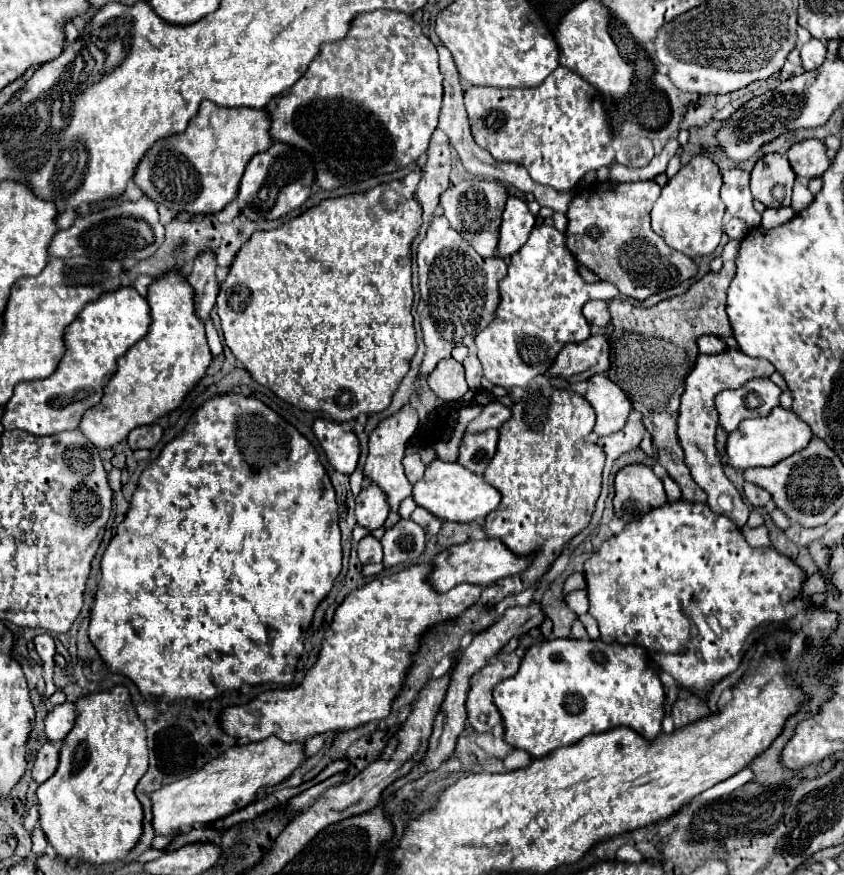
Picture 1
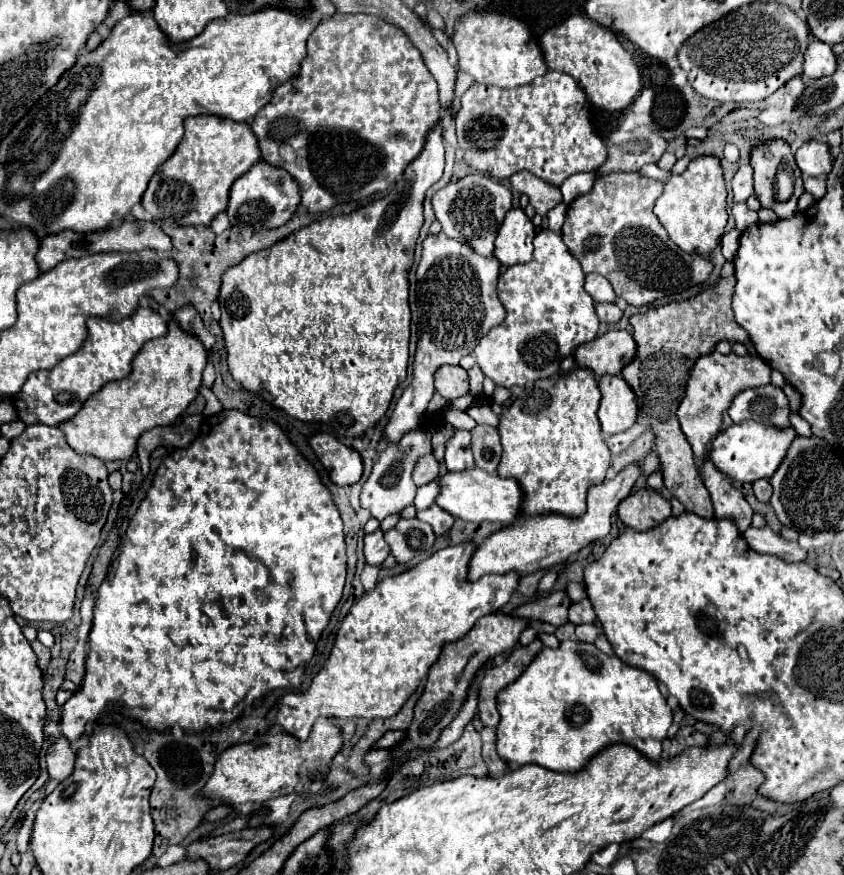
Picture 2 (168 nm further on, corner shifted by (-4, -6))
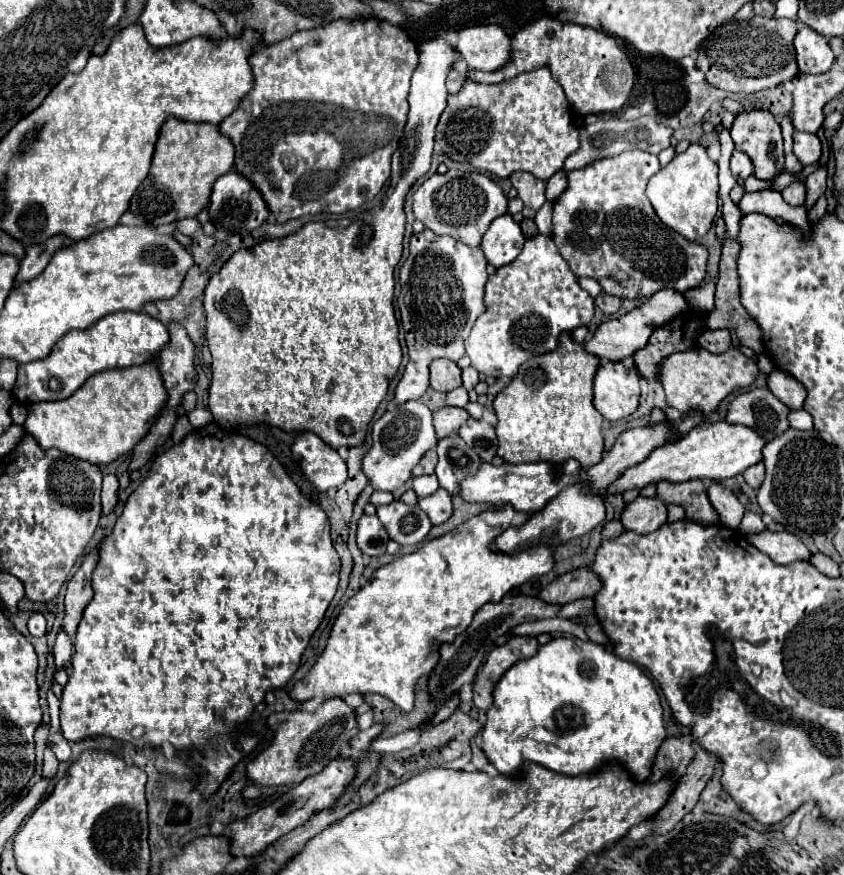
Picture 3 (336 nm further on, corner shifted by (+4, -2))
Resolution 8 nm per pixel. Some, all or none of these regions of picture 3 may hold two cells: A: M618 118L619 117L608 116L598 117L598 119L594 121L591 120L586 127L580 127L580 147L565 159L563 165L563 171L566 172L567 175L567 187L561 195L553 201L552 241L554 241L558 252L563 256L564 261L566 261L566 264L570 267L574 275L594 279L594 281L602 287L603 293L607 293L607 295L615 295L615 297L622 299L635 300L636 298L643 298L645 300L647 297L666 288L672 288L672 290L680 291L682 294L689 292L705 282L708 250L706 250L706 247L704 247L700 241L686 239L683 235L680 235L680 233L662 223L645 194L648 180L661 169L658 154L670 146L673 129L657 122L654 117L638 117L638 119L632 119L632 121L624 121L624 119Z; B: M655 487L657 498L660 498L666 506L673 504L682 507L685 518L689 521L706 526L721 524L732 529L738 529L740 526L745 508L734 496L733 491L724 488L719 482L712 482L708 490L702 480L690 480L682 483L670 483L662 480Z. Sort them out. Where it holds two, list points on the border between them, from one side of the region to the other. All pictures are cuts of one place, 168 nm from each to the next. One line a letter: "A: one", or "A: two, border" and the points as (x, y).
A: two, border (657, 154), (646, 150), (628, 149), (613, 156), (598, 158), (585, 166), (566, 172)
B: two, border (707, 490), (707, 497), (719, 517), (720, 523)

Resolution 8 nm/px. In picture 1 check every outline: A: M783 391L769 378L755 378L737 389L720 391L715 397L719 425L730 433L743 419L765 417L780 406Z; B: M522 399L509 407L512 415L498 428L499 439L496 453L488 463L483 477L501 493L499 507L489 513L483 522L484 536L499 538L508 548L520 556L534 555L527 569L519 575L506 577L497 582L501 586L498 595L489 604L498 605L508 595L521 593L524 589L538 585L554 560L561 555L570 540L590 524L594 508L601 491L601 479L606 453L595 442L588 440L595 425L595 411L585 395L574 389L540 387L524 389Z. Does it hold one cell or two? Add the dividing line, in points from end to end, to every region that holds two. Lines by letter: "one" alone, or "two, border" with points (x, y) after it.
A: one
B: one

